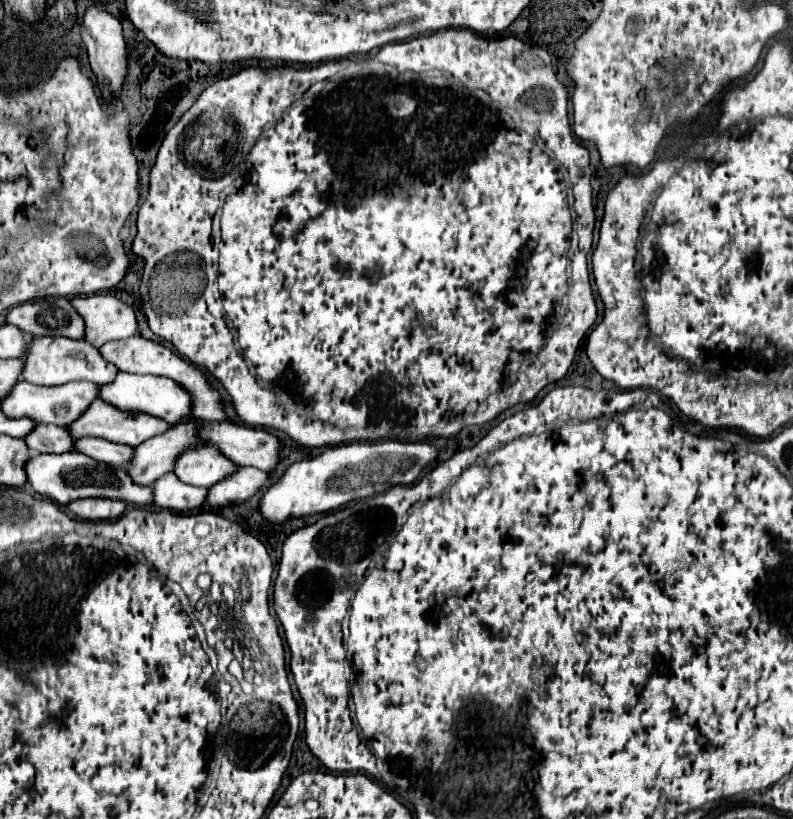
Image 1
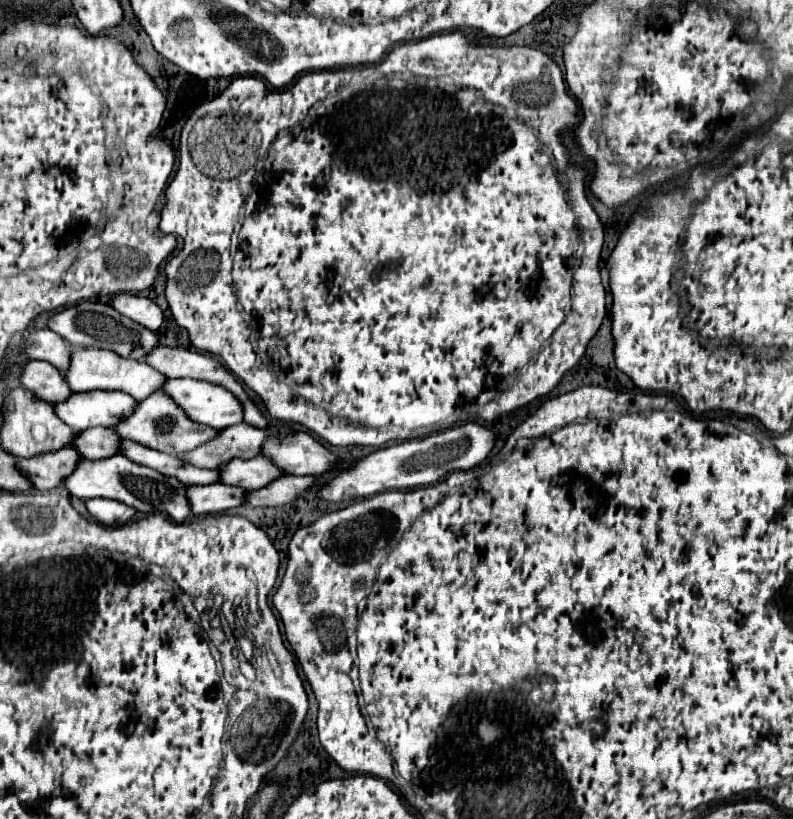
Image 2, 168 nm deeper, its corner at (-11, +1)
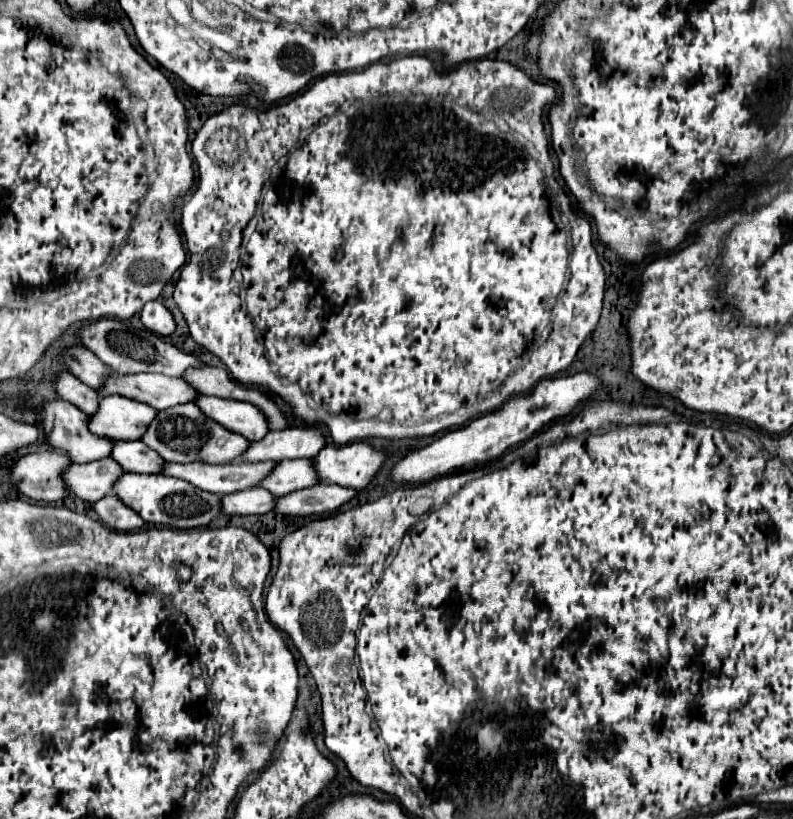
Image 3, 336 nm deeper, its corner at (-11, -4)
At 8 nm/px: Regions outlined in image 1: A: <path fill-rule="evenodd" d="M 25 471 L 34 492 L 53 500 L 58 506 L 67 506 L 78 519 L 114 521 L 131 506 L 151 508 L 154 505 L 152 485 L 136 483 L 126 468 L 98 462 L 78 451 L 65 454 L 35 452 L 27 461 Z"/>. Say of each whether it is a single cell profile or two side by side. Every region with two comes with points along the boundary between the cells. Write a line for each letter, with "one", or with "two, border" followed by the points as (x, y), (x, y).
A: two, border (67, 506), (74, 499), (83, 497), (121, 499), (129, 506)

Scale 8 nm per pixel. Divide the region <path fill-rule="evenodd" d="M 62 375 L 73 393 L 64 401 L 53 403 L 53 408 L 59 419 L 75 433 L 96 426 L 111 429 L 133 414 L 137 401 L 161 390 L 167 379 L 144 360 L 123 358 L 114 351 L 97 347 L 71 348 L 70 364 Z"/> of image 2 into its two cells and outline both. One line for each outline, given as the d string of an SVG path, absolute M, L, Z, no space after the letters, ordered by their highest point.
M97 347L71 348L70 364L67 371L62 372L66 384L72 392L92 390L123 391L137 401L146 399L149 395L161 390L167 377L153 369L144 360L123 358L106 349Z
M103 390L73 392L64 401L53 403L59 419L75 433L96 426L111 429L133 414L136 406L137 400L126 392Z

